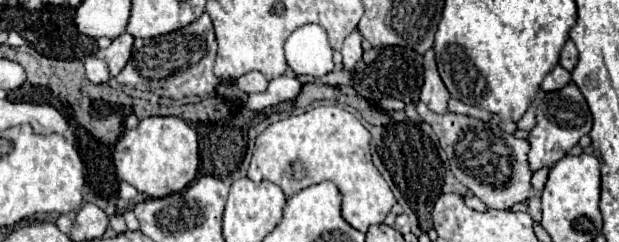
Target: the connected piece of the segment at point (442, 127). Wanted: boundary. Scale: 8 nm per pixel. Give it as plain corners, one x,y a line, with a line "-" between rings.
422,102
416,104
418,114
422,120
426,120
436,136
440,138
440,144
444,152
448,154
452,174
462,182
468,190
474,192
488,208
496,210
508,210
518,202
526,202
532,194
530,178
532,178
532,168
528,164
528,150
530,142
528,140
518,140
512,134
502,132
498,126
486,124
476,118
468,116
456,116
456,114
436,114
428,110

